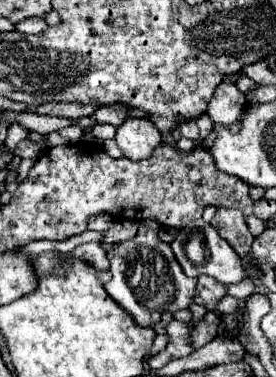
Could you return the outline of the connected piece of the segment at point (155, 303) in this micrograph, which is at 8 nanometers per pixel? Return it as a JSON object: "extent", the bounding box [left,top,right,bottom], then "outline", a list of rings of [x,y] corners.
{"extent":[104,222,196,326],"outline":[[[142,222],[138,234],[132,240],[116,242],[108,250],[108,262],[112,278],[104,284],[110,298],[122,306],[138,326],[150,326],[160,322],[162,314],[188,308],[192,304],[196,278],[188,278],[178,266],[178,260],[172,254],[170,244],[158,238],[158,222]]]}

